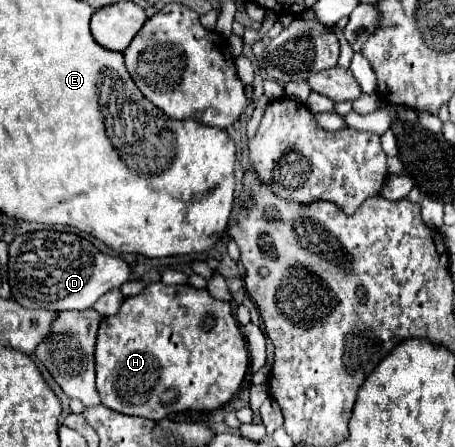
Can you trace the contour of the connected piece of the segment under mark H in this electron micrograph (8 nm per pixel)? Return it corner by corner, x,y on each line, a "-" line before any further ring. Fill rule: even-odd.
153,282
139,296
125,298
113,318
99,324
95,342
95,374
101,404
129,416
161,420
183,410
217,410
239,390
249,366
249,352
227,300
213,298
207,290
191,286
165,292
165,284

